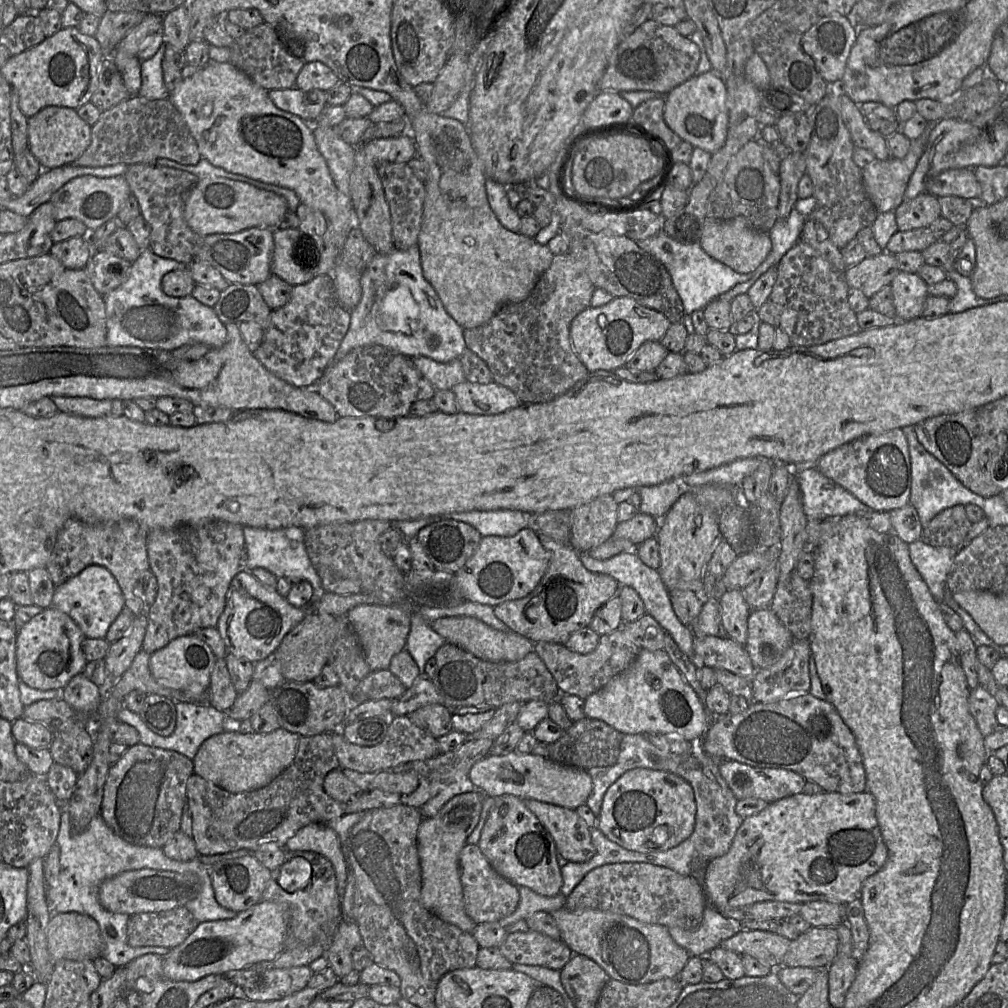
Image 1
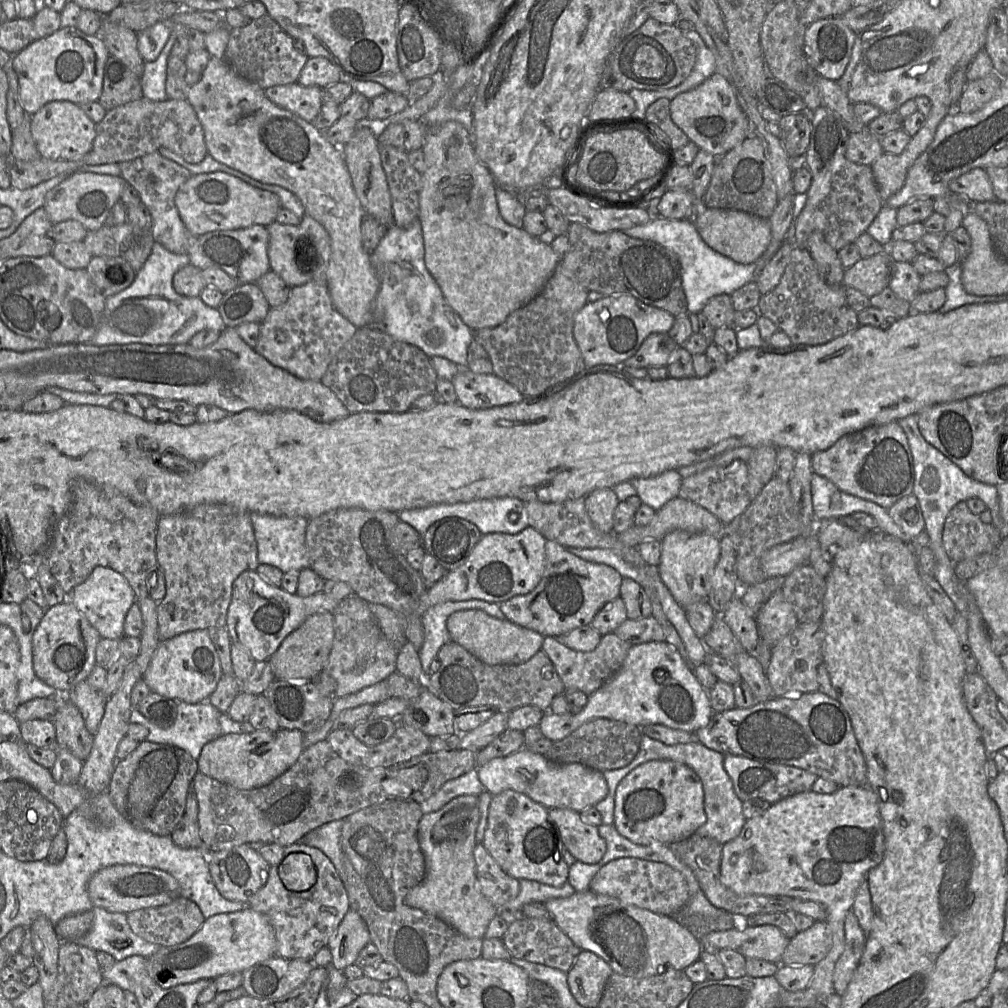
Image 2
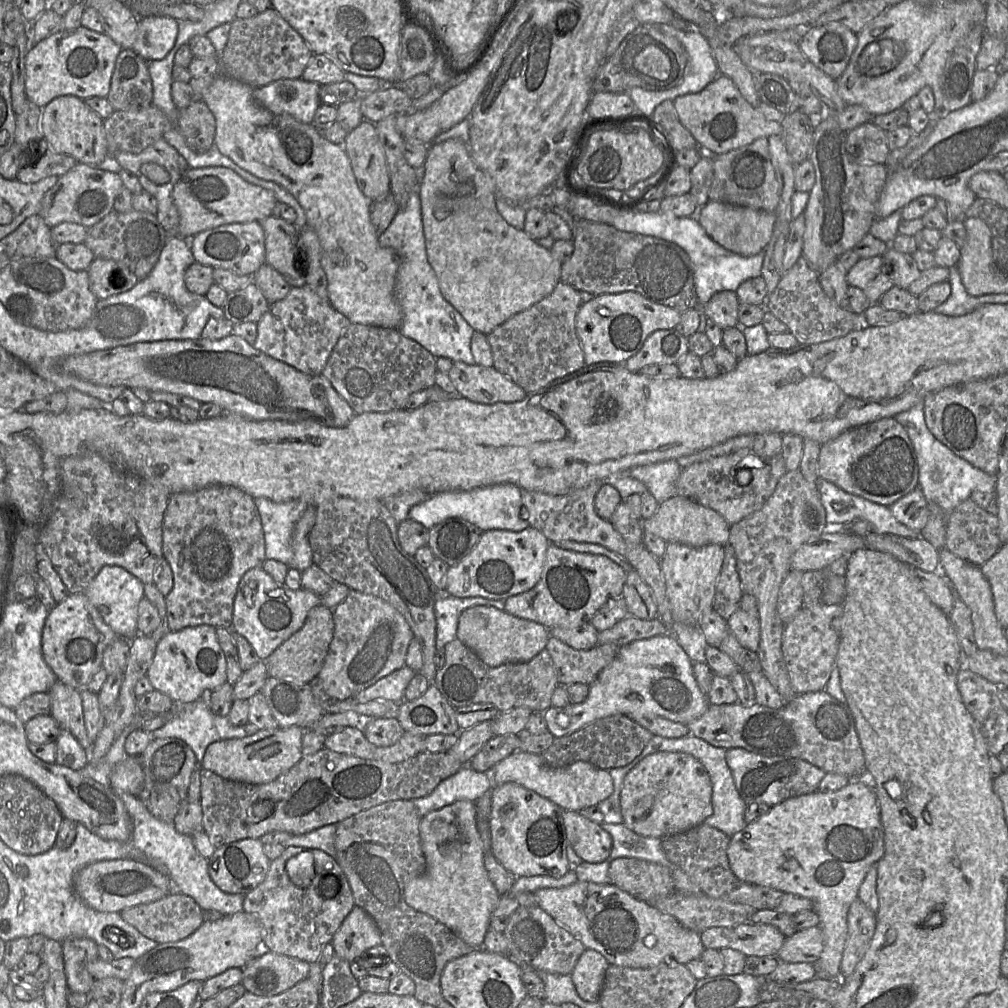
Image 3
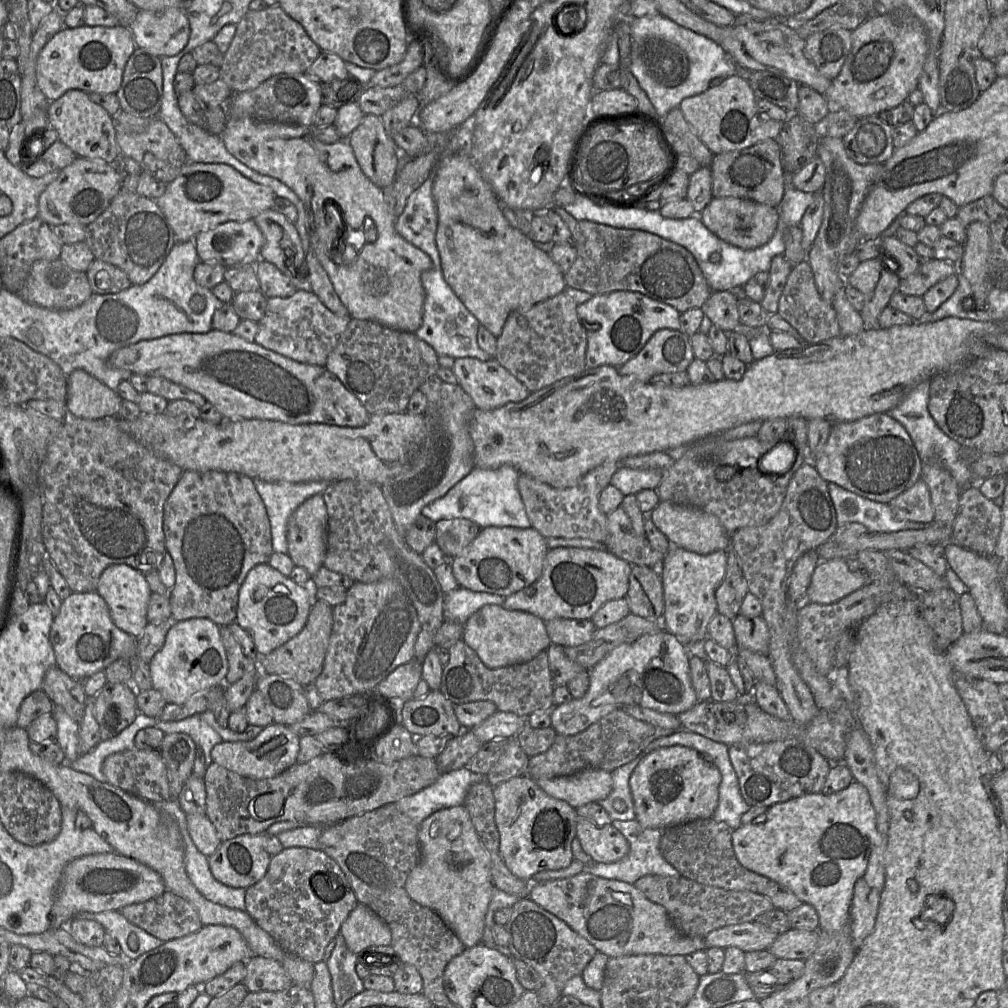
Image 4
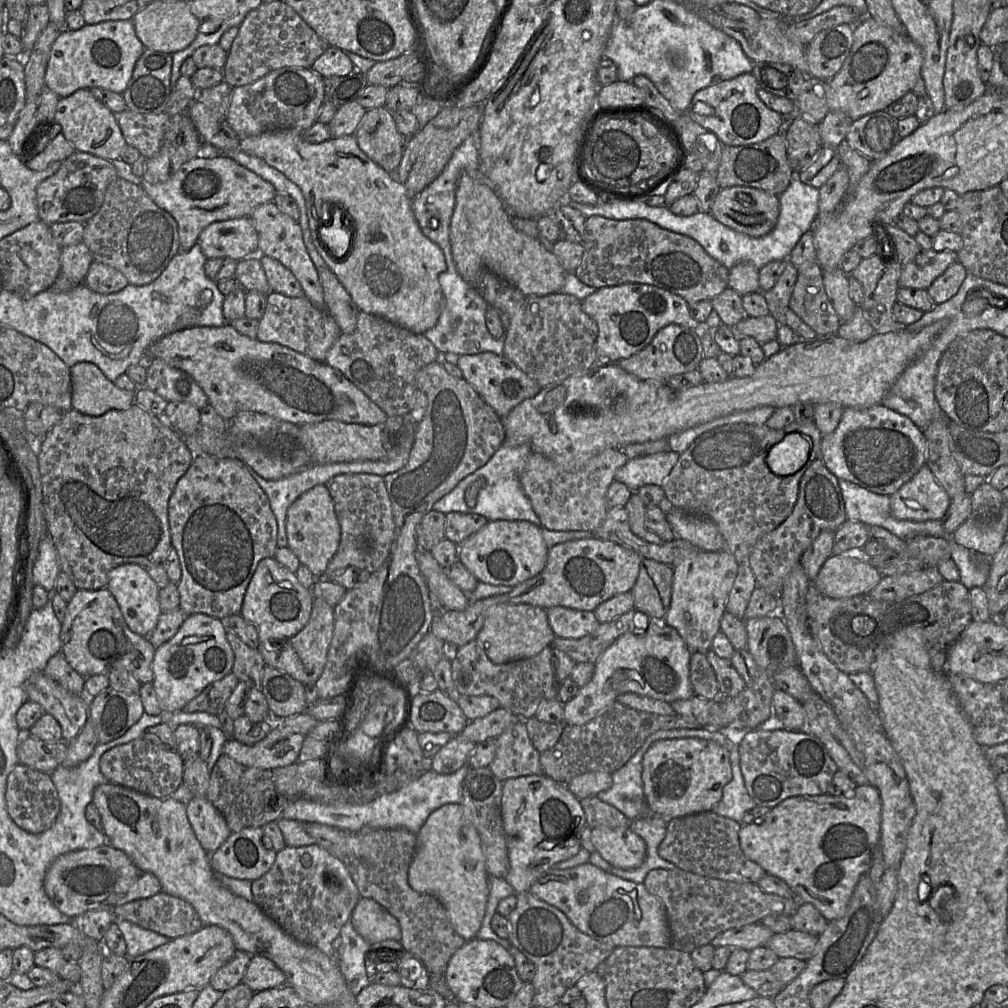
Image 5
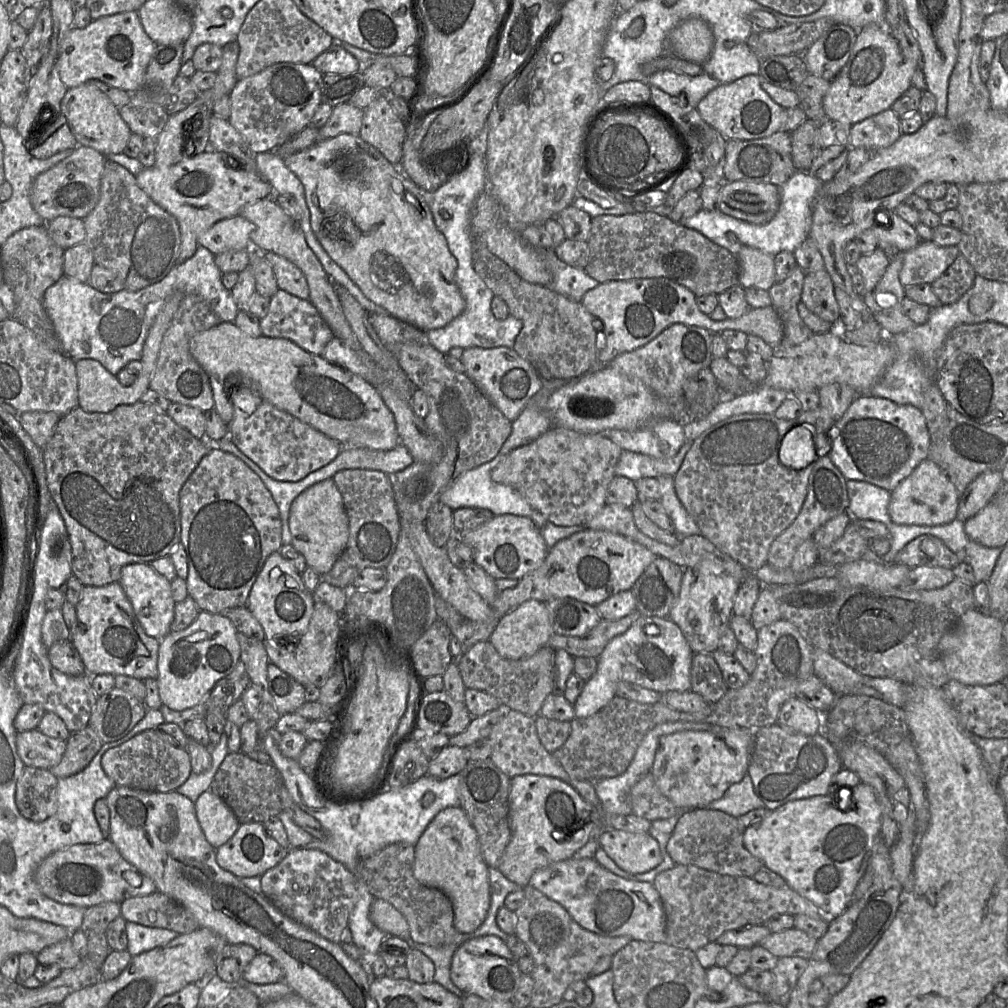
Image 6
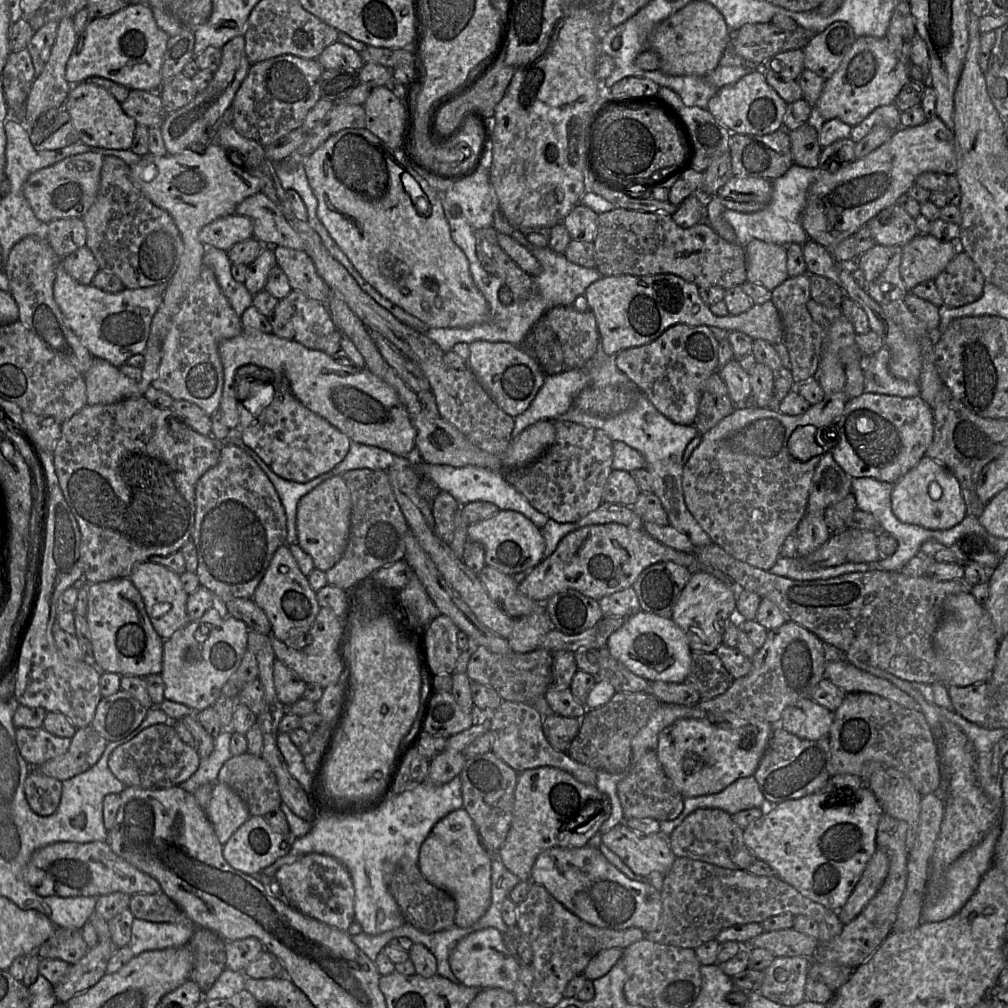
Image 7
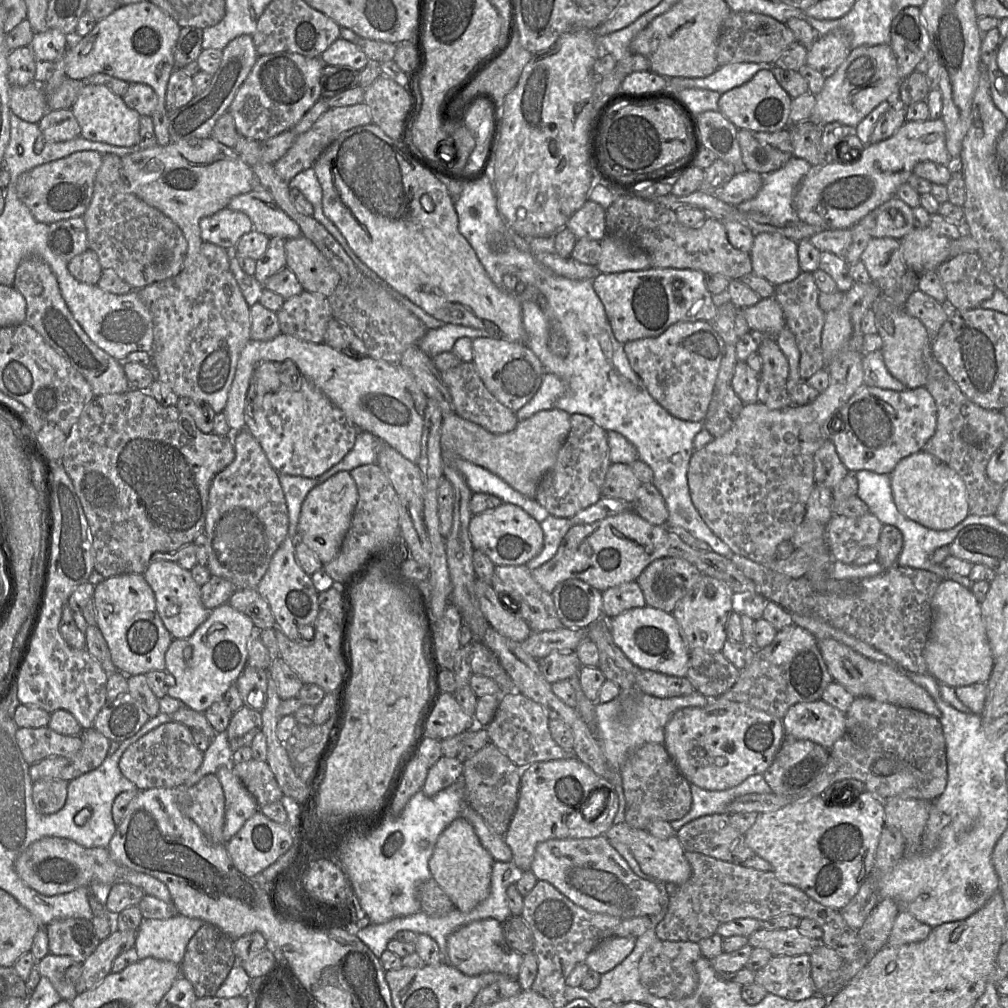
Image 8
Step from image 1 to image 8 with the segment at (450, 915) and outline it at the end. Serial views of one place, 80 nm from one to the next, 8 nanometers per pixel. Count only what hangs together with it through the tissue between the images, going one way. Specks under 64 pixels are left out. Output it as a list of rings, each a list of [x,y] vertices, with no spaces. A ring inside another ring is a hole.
[[[460,816],[439,835],[428,866],[432,878],[450,898],[455,908],[461,912],[469,912],[489,896],[493,862],[472,825]]]

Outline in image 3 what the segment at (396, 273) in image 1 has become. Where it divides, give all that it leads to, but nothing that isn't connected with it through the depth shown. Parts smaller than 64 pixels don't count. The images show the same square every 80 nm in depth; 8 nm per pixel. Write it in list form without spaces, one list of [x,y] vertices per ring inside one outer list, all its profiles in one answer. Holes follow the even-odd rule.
[[[419,191],[412,193],[406,207],[399,210],[390,226],[379,235],[379,245],[392,248],[400,258],[394,289],[402,311],[402,322],[398,327],[400,333],[419,343],[435,358],[445,357],[454,362],[474,364],[471,339],[475,330],[443,297],[427,259]]]

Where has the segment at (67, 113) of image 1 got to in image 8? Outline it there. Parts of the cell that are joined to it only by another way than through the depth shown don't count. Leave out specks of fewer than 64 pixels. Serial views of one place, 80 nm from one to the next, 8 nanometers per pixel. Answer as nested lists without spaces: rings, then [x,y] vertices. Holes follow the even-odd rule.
[[[85,83],[70,110],[79,124],[83,138],[119,147],[137,145],[140,115],[127,107],[122,97],[112,93],[107,87]]]

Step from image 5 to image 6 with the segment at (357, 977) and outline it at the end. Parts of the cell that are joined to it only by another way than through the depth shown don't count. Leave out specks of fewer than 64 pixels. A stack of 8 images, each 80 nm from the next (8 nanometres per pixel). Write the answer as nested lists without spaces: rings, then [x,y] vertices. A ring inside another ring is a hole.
[[[357,881],[357,900],[347,926],[352,935],[352,942],[362,951],[360,961],[371,980],[376,978],[372,973],[372,963],[375,961],[380,945],[391,936],[380,930],[370,919],[370,906],[374,898],[366,884]]]

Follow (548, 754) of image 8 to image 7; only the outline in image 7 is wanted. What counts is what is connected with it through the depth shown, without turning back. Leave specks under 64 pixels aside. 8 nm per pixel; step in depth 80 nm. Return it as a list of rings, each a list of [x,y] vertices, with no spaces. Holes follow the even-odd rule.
[[[502,700],[500,706],[490,712],[491,751],[518,773],[538,767],[554,767],[571,774],[581,783],[596,786],[596,771],[552,748],[543,734],[542,720],[542,715],[533,706]]]

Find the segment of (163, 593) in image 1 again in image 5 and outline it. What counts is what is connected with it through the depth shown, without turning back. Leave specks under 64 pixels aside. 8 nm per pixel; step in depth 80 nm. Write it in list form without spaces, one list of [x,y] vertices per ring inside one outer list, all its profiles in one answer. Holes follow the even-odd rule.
[[[197,455],[170,497],[168,521],[171,545],[181,566],[181,578],[177,583],[179,608],[187,615],[202,613],[223,619],[240,613],[245,591],[258,563],[273,557],[278,548],[277,521],[269,499],[242,462],[239,459]]]

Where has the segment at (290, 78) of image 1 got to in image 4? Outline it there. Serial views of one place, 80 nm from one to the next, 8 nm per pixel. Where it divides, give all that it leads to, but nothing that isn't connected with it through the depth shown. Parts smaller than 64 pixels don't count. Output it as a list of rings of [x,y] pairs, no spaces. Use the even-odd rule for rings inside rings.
[[[277,4],[247,12],[236,25],[235,35],[223,54],[220,79],[233,92],[250,91],[279,74],[304,74],[321,53],[305,29]]]

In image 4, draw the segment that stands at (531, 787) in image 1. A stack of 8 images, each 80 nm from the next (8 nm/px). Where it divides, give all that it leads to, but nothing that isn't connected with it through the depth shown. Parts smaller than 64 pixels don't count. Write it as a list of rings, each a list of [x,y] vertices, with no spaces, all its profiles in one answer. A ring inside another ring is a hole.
[[[585,769],[570,776],[534,779],[549,796],[577,809],[606,798],[613,788],[611,773],[602,769]]]

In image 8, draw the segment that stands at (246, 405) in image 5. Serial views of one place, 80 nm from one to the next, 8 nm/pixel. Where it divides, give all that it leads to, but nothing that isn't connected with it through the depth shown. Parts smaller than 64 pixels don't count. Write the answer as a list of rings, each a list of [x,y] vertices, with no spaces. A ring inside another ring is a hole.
[[[280,333],[271,340],[250,340],[238,359],[228,399],[223,410],[229,427],[239,431],[245,427],[246,396],[256,364],[292,361],[327,398],[354,423],[359,431],[374,435],[417,464],[421,454],[424,410],[427,398],[413,376],[397,362],[370,356],[352,358],[327,344],[311,343]]]

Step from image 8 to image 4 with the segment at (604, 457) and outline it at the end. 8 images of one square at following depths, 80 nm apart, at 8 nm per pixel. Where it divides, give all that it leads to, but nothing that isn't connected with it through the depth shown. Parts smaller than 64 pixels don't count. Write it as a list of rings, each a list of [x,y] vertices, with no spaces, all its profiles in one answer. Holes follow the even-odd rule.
[[[612,461],[600,464],[568,488],[556,488],[525,473],[519,473],[518,489],[531,527],[545,538],[583,538],[605,542],[608,536],[607,519],[599,507],[599,495],[611,484],[613,474],[620,466],[621,463]]]

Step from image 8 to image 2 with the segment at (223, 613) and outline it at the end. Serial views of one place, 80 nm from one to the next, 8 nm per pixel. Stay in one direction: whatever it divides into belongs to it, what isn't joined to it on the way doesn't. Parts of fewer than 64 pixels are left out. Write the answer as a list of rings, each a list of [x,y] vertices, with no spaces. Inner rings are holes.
[[[207,629],[188,631],[160,641],[142,679],[151,692],[176,701],[195,704],[208,701],[223,672]]]

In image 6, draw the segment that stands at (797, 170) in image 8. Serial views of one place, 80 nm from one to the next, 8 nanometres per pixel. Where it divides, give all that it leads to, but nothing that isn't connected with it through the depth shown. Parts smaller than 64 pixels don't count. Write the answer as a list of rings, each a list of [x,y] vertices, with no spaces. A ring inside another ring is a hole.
[[[795,171],[779,187],[779,208],[774,217],[766,224],[751,224],[726,215],[717,209],[713,211],[701,209],[680,225],[697,230],[712,242],[726,248],[734,255],[738,255],[743,246],[757,248],[772,256],[783,251],[794,252],[809,237],[813,205],[822,184],[821,180],[807,171]]]

